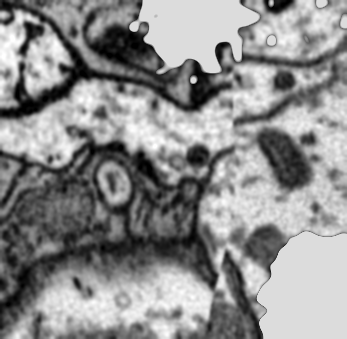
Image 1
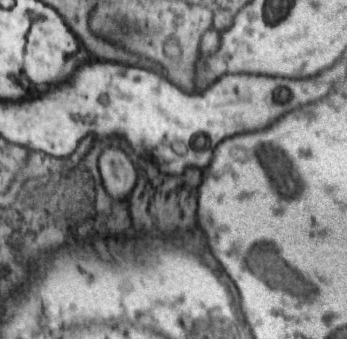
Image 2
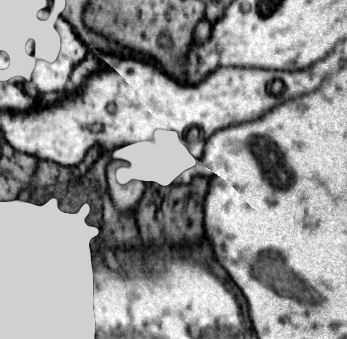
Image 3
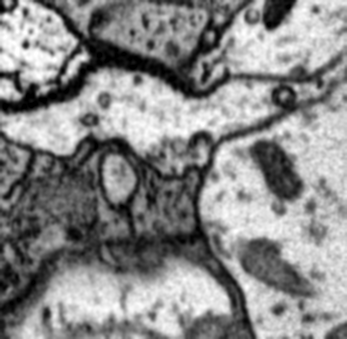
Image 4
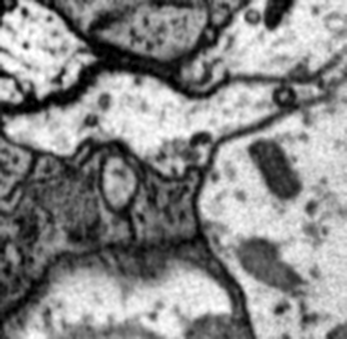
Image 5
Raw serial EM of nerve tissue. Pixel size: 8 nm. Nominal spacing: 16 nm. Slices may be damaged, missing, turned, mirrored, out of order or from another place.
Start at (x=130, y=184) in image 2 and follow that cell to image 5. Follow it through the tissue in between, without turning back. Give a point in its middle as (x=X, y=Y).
(x=120, y=182)

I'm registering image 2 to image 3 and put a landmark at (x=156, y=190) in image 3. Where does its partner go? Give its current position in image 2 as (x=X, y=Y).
(x=149, y=182)

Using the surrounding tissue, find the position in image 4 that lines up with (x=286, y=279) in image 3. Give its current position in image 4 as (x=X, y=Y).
(x=279, y=271)

